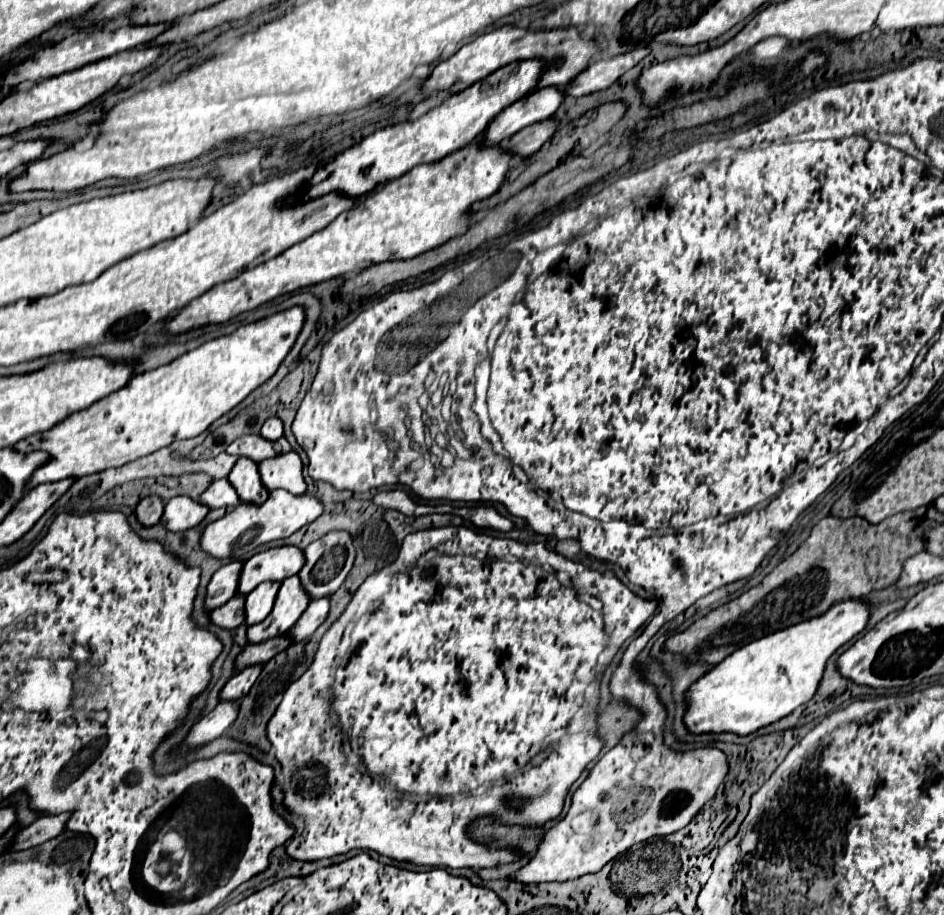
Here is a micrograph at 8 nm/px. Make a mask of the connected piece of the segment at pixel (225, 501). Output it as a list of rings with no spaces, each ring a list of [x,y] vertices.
[[[217,479],[209,485],[209,489],[205,493],[201,493],[199,501],[201,501],[201,505],[207,505],[209,509],[235,507],[235,505],[239,505],[239,495],[227,479]]]

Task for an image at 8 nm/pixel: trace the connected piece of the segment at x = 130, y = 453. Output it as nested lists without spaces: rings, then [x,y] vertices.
[[[293,305],[285,311],[273,313],[269,317],[263,317],[259,321],[241,325],[229,335],[205,341],[193,351],[187,351],[185,355],[173,359],[171,363],[157,367],[153,371],[145,371],[141,375],[133,375],[131,381],[113,395],[107,395],[105,399],[93,403],[93,407],[87,407],[85,411],[77,411],[77,415],[69,415],[65,423],[57,423],[57,427],[51,427],[49,431],[43,431],[41,435],[33,435],[29,439],[23,439],[15,445],[17,451],[29,453],[43,449],[51,455],[51,461],[43,465],[39,471],[33,473],[29,479],[29,487],[37,487],[39,483],[51,483],[61,481],[67,477],[83,477],[91,473],[99,473],[109,467],[121,467],[137,457],[149,455],[161,447],[171,445],[177,439],[191,439],[203,433],[215,419],[229,413],[233,407],[237,407],[249,393],[253,393],[259,385],[263,385],[267,379],[275,375],[291,347],[295,345],[301,329],[305,323],[305,307]]]

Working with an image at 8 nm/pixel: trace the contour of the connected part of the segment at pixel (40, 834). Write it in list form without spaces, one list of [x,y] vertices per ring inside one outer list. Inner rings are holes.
[[[69,811],[61,813],[61,815],[41,815],[37,821],[33,821],[29,827],[21,829],[13,841],[13,851],[23,851],[29,847],[37,847],[53,837],[57,837],[59,833],[65,831],[65,823],[69,819]]]

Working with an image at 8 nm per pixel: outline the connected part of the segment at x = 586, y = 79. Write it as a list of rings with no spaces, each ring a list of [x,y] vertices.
[[[647,45],[647,47],[633,49],[629,53],[617,55],[617,57],[593,61],[583,73],[577,75],[577,79],[573,79],[565,87],[565,95],[583,97],[583,95],[589,95],[589,93],[595,93],[595,91],[603,91],[603,89],[611,87],[623,73],[633,69],[649,53],[651,53],[651,47]]]

